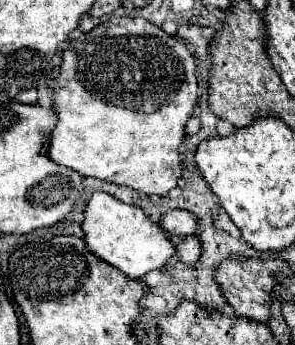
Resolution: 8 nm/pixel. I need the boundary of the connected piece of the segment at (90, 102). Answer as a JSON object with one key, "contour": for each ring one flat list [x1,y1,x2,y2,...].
{"contour":[[110,18,108,22,98,24,92,32,88,34,78,34,64,46,64,56,62,56,62,66,58,80,54,82,54,110,58,112,58,124,52,130,52,142,50,142,50,152,48,156,60,164,68,166,84,176,94,176,106,182,114,182,120,186,128,186,140,194,158,194,158,196,168,196,170,190,178,186,178,180,182,178,184,166,180,164,180,146,186,138,186,122,192,118,196,104,198,104,198,74,196,74,196,58,190,52,188,44,184,40,178,40,164,32,160,26,150,24,144,18]]}

